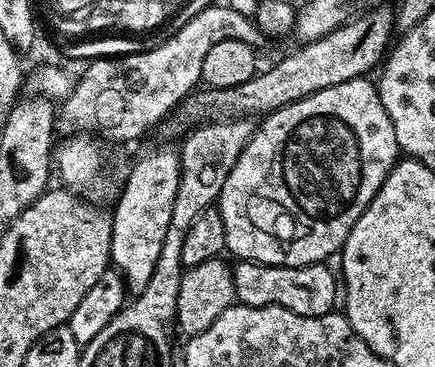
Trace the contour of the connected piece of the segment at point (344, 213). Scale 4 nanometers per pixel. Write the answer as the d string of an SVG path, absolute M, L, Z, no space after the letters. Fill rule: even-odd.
M362 77L343 81L339 85L319 89L318 92L311 93L301 100L295 100L283 108L270 112L256 124L256 131L247 141L246 147L239 153L239 157L226 175L225 184L221 187L219 210L223 217L225 246L228 254L237 255L233 257L241 261L266 263L276 267L302 267L312 263L324 263L327 257L338 254L345 246L355 221L359 221L363 209L367 209L367 205L373 200L375 193L398 161L399 148L395 129L391 125L391 117L387 117L387 109L383 109L381 94L377 91L377 84L372 78Z

